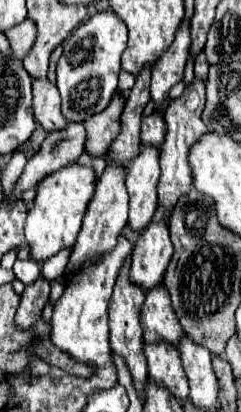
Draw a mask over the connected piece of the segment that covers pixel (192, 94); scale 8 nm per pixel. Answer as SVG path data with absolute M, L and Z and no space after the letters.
M194 80L190 88L184 90L184 94L178 100L172 100L164 120L166 120L166 140L160 146L160 170L162 176L158 180L158 206L164 208L164 214L170 216L174 212L180 198L184 198L192 188L192 172L188 164L188 152L196 140L200 140L204 134L208 134L208 128L200 120L200 114L204 110L204 84L200 80Z

